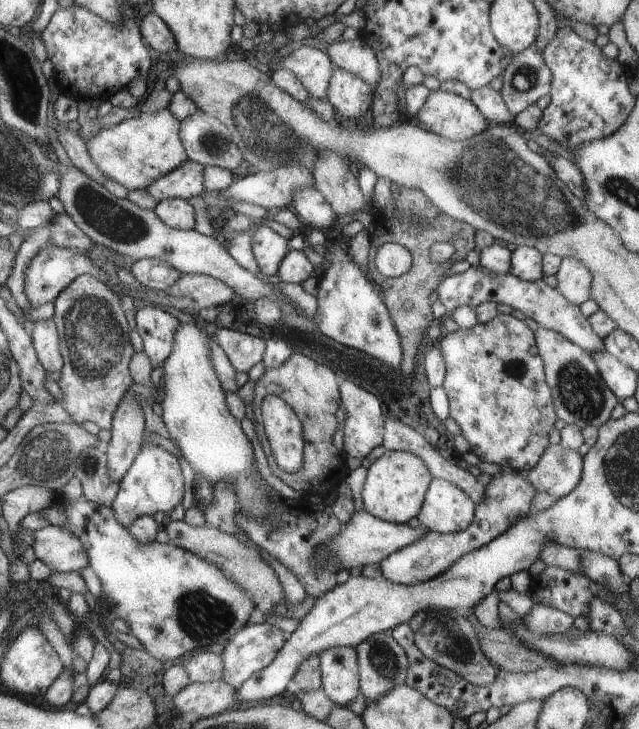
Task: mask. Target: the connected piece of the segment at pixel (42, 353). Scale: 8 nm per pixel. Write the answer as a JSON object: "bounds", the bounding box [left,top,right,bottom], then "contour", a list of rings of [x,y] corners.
{"bounds":[30,319,63,374],"contour":[[[40,319],[30,328],[35,351],[48,374],[60,371],[63,356],[59,345],[59,332],[53,319]]]}

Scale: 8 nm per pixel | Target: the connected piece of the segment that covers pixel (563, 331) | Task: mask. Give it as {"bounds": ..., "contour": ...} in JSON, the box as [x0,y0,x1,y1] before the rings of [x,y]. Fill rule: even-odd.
{"bounds":[437,265,603,352],"contour":[[[482,265],[471,266],[463,273],[448,277],[437,286],[439,301],[448,312],[453,312],[463,304],[476,308],[482,303],[508,304],[513,310],[520,310],[526,317],[535,320],[539,326],[546,327],[577,344],[586,352],[603,350],[603,340],[594,332],[588,318],[585,318],[580,307],[571,305],[557,288],[552,288],[543,278],[534,282],[520,280],[512,273],[496,274]]]}

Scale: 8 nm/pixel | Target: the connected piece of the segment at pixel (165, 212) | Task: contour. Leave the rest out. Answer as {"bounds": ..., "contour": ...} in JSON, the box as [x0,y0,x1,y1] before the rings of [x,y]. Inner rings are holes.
{"bounds":[155,198,194,231],"contour":[[[165,198],[155,207],[158,218],[175,229],[189,231],[194,229],[194,207],[188,199]]]}

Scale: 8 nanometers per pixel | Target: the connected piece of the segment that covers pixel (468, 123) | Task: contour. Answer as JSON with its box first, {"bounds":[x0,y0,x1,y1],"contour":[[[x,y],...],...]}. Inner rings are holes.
{"bounds":[417,89,490,141],"contour":[[[440,89],[431,91],[417,117],[421,126],[453,141],[471,139],[490,126],[489,120],[469,98]]]}

